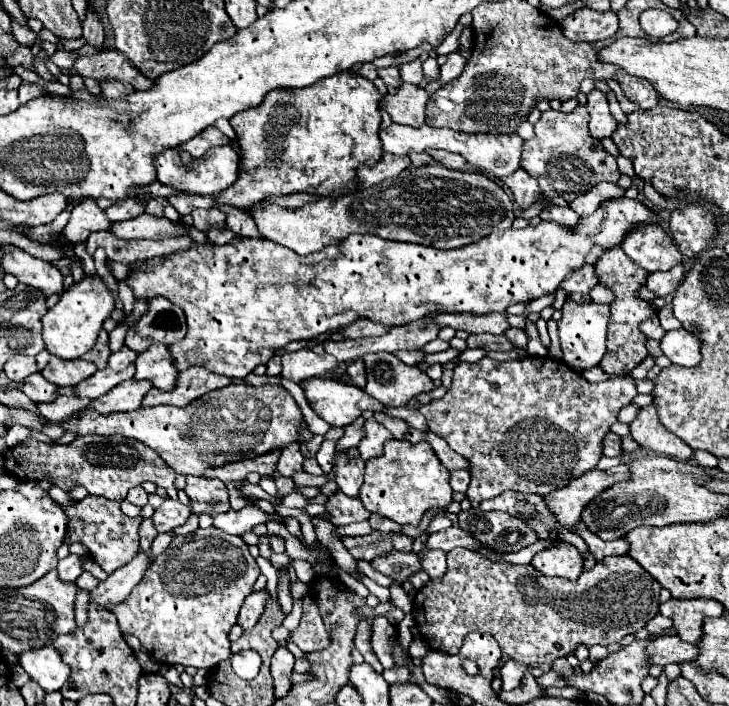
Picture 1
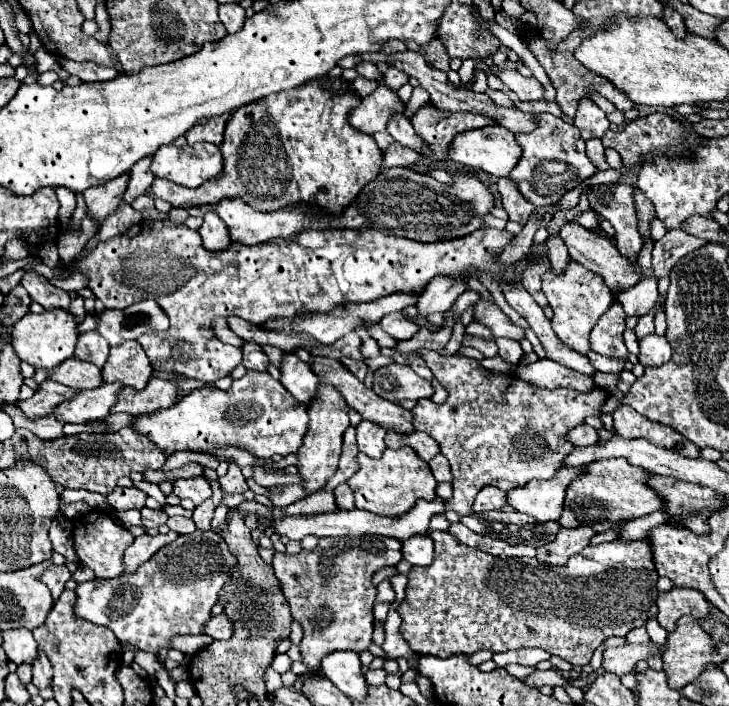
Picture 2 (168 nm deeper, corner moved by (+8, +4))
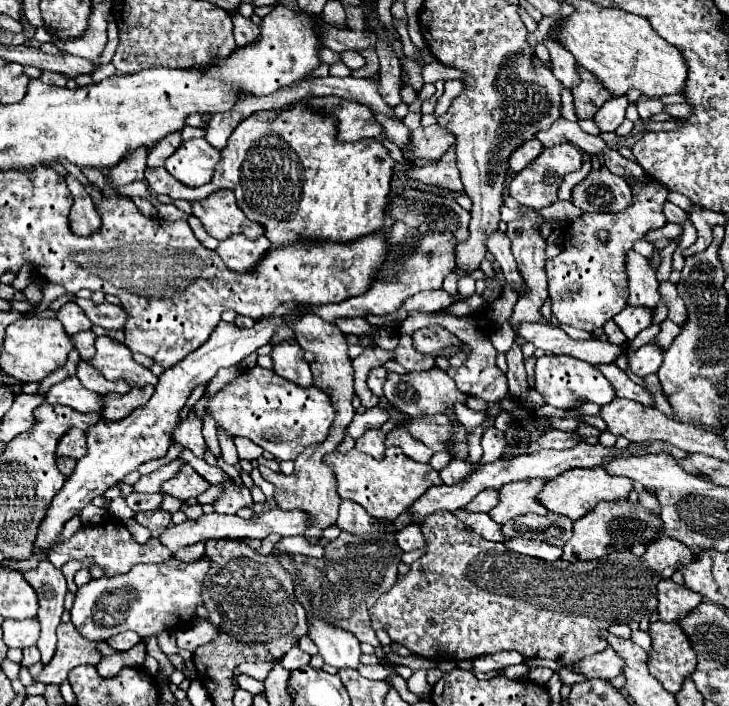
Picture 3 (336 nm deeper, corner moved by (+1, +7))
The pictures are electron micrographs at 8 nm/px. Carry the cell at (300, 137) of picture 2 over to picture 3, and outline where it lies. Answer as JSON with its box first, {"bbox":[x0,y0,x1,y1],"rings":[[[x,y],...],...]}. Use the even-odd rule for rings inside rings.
{"bbox":[144,102,394,246],"rings":[[[302,102],[278,114],[276,120],[270,118],[274,118],[274,112],[258,112],[236,126],[226,148],[220,152],[222,160],[218,162],[214,178],[206,186],[186,188],[164,168],[146,168],[144,180],[148,188],[154,194],[166,194],[172,200],[182,198],[188,202],[228,188],[236,194],[236,204],[246,218],[262,224],[262,228],[266,228],[264,236],[278,246],[290,246],[300,240],[328,240],[344,244],[378,232],[384,226],[384,208],[394,168],[394,160],[388,156],[388,150],[376,140],[340,142],[336,138],[338,130],[334,120],[314,114],[306,104],[302,106]]]}

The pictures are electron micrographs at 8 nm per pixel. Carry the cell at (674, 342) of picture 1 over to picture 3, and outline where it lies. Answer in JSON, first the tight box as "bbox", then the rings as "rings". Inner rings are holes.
{"bbox":[628,344,664,376],"rings":[[[644,344],[642,348],[638,348],[634,354],[628,356],[628,368],[630,372],[634,372],[636,376],[648,376],[648,374],[656,374],[660,364],[662,364],[662,356],[664,352],[654,346],[654,344]]]}

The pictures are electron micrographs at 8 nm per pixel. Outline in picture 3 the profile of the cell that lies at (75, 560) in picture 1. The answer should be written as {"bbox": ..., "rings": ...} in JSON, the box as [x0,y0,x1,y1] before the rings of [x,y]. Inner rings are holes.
{"bbox":[22,560,68,664],"rings":[[[48,560],[40,562],[38,568],[32,568],[22,574],[24,580],[38,592],[38,622],[42,626],[38,648],[42,652],[42,662],[48,664],[56,652],[56,626],[64,612],[64,596],[68,592],[66,578],[62,570],[56,570]]]}

